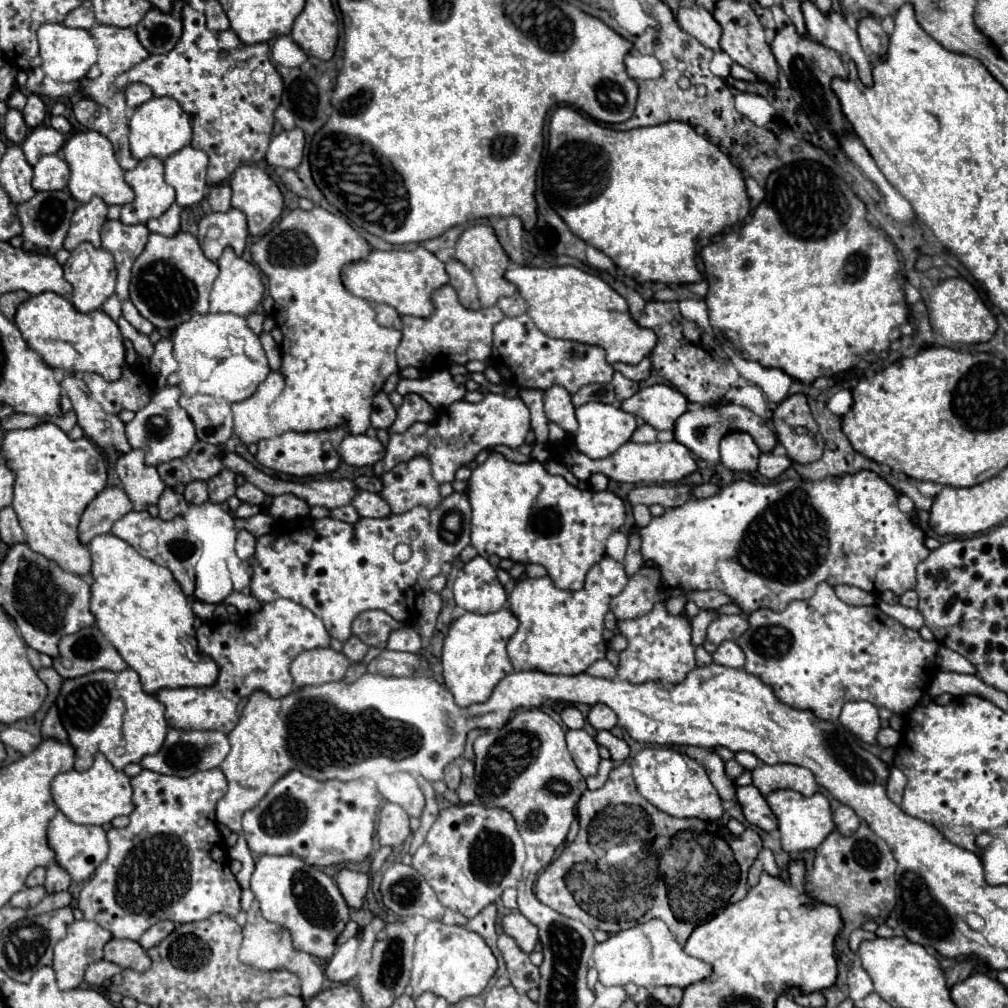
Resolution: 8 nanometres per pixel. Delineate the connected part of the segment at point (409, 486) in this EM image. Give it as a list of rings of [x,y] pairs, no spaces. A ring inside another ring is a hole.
[[[415,456],[407,464],[401,462],[381,476],[383,500],[391,506],[393,514],[411,510],[413,506],[435,508],[441,502],[439,484],[433,480],[427,456]]]

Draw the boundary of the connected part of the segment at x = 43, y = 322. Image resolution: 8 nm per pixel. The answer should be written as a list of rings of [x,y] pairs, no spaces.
[[[43,292],[25,300],[15,314],[15,324],[27,344],[41,354],[47,366],[71,374],[95,372],[113,382],[121,378],[125,364],[125,342],[119,326],[103,310],[79,312],[65,296]]]

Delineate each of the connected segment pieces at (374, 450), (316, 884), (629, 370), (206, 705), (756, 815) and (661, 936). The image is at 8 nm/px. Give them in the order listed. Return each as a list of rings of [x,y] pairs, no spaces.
[[[349,434],[343,438],[339,454],[349,466],[375,466],[385,456],[385,446],[377,438],[369,438],[367,434]]]
[[[263,854],[255,862],[255,872],[251,876],[251,892],[261,904],[261,914],[269,922],[277,922],[291,932],[297,950],[309,952],[317,958],[333,956],[333,942],[349,922],[349,908],[331,876],[327,876],[315,866],[305,864],[293,854]]]
[[[643,358],[639,364],[631,366],[631,364],[625,364],[625,362],[615,362],[613,368],[617,372],[621,372],[623,376],[627,376],[629,380],[633,382],[641,382],[641,380],[647,380],[649,374],[651,374],[651,360],[649,358]]]
[[[277,598],[243,622],[209,622],[197,628],[199,652],[211,656],[219,666],[219,680],[213,688],[175,688],[161,690],[165,704],[165,720],[169,728],[209,728],[229,734],[237,726],[237,704],[253,690],[265,690],[273,698],[281,698],[293,690],[289,666],[293,658],[311,648],[329,646],[329,632],[323,622],[301,604]]]
[[[739,786],[737,788],[737,802],[743,808],[745,818],[765,830],[765,832],[773,832],[777,830],[777,818],[773,814],[773,810],[769,808],[767,800],[761,796],[761,792],[755,786]]]
[[[649,920],[635,928],[611,934],[605,942],[599,942],[593,952],[595,968],[599,972],[599,982],[605,986],[625,986],[633,982],[635,986],[655,988],[655,986],[681,986],[687,988],[699,980],[713,974],[713,966],[687,956],[683,946],[669,932],[667,924],[661,920]]]

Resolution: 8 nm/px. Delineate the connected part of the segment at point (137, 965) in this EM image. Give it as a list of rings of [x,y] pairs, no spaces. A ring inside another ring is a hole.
[[[109,940],[105,946],[105,960],[119,964],[121,968],[131,970],[147,970],[151,966],[151,960],[145,952],[145,948],[135,940]]]

